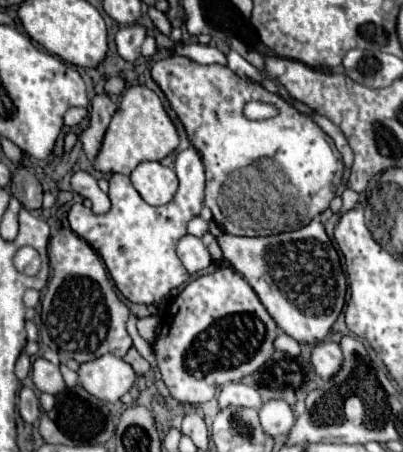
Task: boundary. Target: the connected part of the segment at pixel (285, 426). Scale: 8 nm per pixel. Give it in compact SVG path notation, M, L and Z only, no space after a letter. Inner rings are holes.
M270 399L262 405L260 409L260 421L262 427L268 435L282 435L288 433L294 425L294 413L292 413L292 405L286 403L284 399Z

